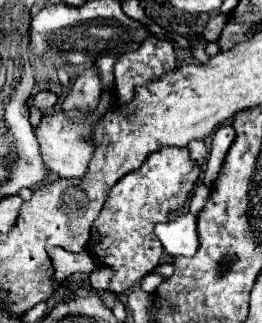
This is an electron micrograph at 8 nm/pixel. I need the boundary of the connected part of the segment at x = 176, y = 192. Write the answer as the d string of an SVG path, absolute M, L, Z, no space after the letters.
M164 148L152 152L136 172L130 172L116 182L100 216L92 224L90 240L86 244L86 250L98 264L114 272L108 290L122 294L160 264L164 250L154 234L154 226L168 222L168 214L178 212L186 204L200 172L200 166L190 160L188 148Z

